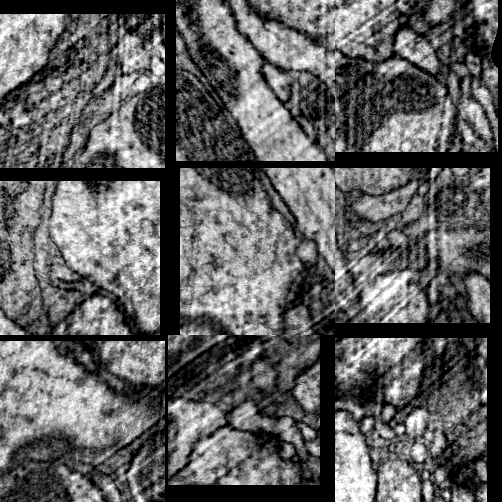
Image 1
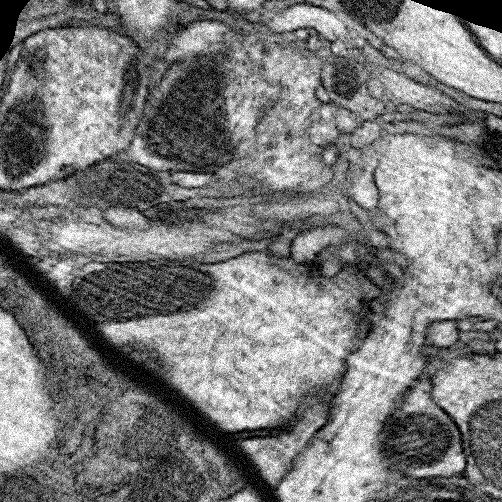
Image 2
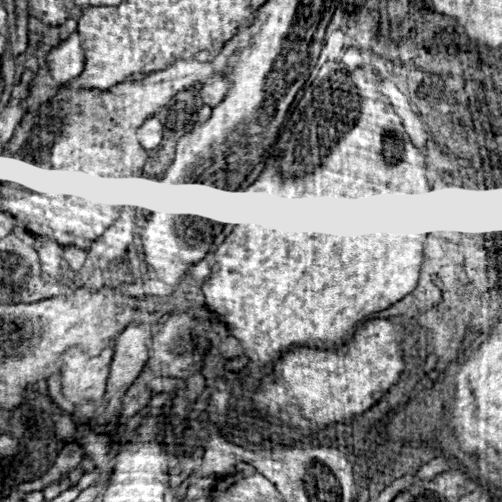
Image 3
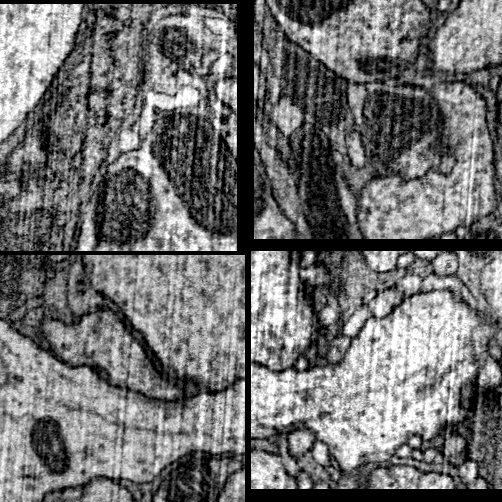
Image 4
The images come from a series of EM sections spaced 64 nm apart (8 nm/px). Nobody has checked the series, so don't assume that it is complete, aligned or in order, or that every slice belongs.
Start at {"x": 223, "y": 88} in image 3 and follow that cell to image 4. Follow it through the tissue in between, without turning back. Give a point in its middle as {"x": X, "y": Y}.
{"x": 288, "y": 117}

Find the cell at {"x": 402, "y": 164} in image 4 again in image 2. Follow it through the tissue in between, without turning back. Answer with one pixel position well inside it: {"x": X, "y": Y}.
{"x": 208, "y": 114}

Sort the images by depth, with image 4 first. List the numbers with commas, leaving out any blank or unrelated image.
4, 2, 1, 3

